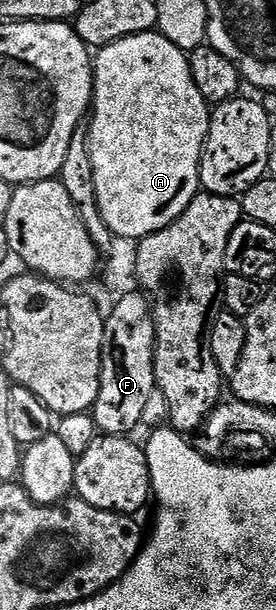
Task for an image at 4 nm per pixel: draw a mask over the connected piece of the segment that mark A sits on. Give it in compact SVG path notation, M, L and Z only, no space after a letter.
M159 30L138 33L134 37L126 37L99 48L94 55L94 74L92 77L92 105L90 108L90 123L92 128L86 131L88 148L90 149L90 161L94 161L94 189L98 197L98 209L102 213L102 221L112 230L113 236L131 241L139 241L150 233L158 233L158 229L166 229L194 201L194 197L200 194L200 158L204 153L204 142L208 137L208 122L210 120L210 104L204 100L202 93L198 91L198 85L194 83L194 77L190 73L188 55L178 45L174 45Z

